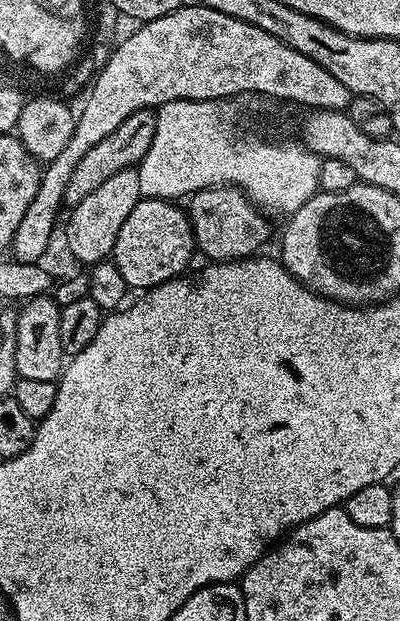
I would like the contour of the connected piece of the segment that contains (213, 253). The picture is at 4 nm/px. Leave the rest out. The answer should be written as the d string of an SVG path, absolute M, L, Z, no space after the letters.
M234 185L207 187L190 196L188 203L191 204L186 204L185 210L191 220L196 248L204 251L208 260L230 263L233 259L252 258L258 252L255 250L271 235L268 216Z

